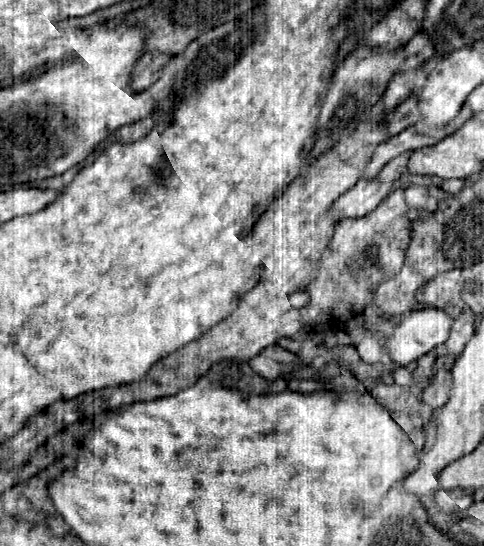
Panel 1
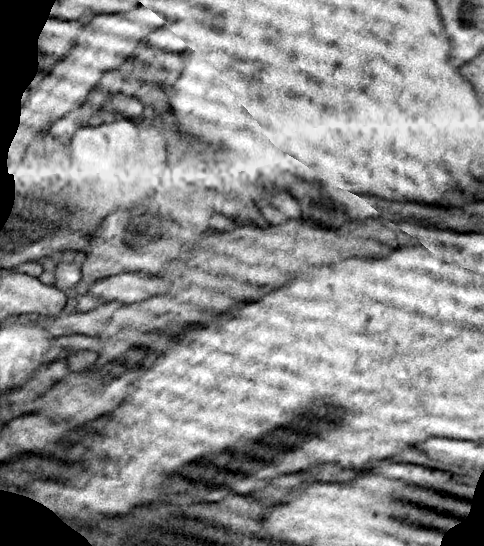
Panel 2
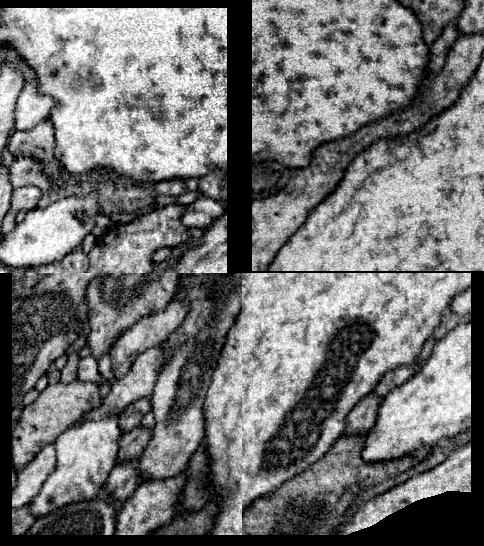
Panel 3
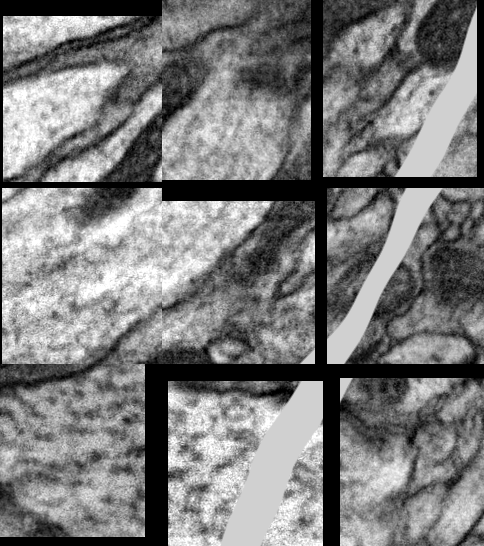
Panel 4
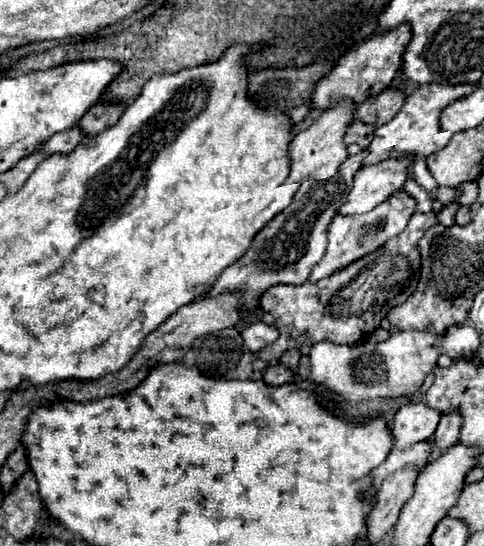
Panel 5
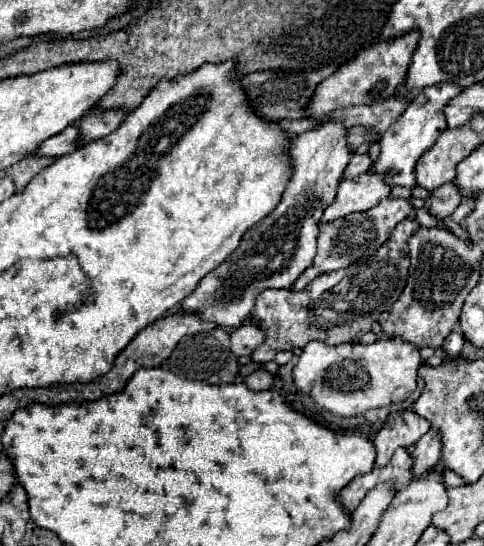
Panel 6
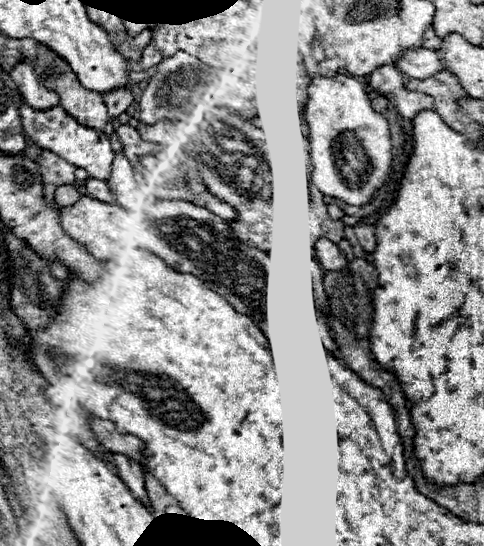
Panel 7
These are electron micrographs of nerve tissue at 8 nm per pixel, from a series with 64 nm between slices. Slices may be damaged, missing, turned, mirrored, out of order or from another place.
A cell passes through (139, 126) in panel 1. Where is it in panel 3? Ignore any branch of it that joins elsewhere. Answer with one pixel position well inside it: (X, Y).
(390, 379)

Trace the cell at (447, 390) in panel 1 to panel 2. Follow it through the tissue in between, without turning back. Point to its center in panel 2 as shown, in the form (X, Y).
(119, 79)

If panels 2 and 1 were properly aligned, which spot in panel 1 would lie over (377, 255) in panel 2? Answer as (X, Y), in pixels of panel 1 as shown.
(162, 356)

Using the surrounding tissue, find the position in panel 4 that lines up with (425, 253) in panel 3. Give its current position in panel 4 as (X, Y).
(56, 257)

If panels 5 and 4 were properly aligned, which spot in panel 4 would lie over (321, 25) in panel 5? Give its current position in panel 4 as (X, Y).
(306, 12)

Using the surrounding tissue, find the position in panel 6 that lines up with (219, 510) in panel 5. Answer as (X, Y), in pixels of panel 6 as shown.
(207, 513)

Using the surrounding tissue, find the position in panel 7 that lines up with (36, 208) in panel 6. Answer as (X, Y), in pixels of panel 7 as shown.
(189, 480)

